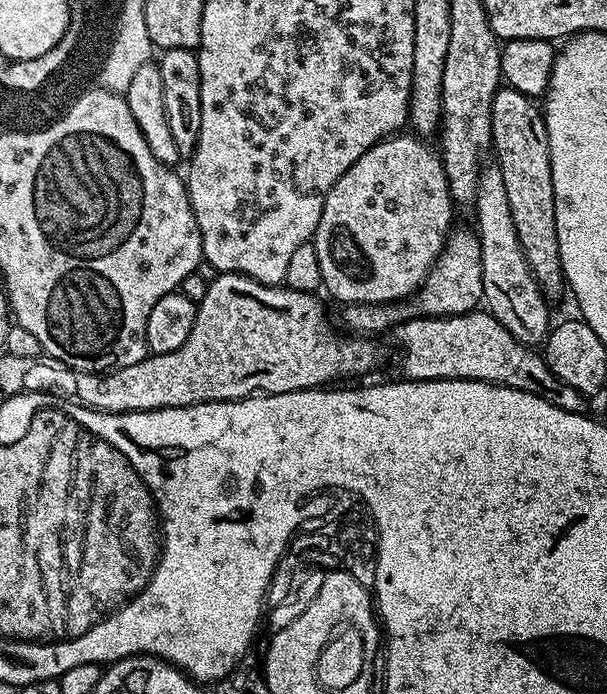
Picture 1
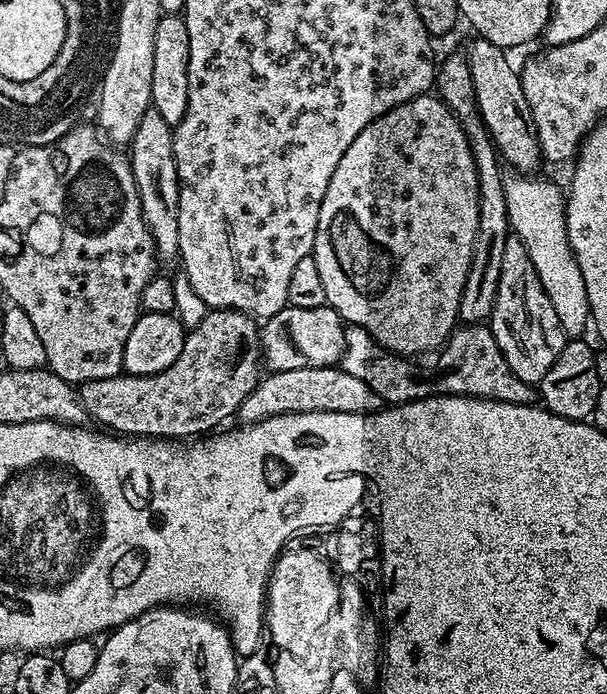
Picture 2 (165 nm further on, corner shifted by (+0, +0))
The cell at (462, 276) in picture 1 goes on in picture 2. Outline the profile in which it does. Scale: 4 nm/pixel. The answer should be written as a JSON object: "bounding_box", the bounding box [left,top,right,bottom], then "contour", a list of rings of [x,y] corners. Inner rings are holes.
{"bounding_box":[260,306,345,372],"contour":[[[286,306],[278,314],[267,317],[260,328],[262,364],[268,372],[302,370],[310,366],[331,368],[344,357],[345,323],[330,307],[302,310]]]}

